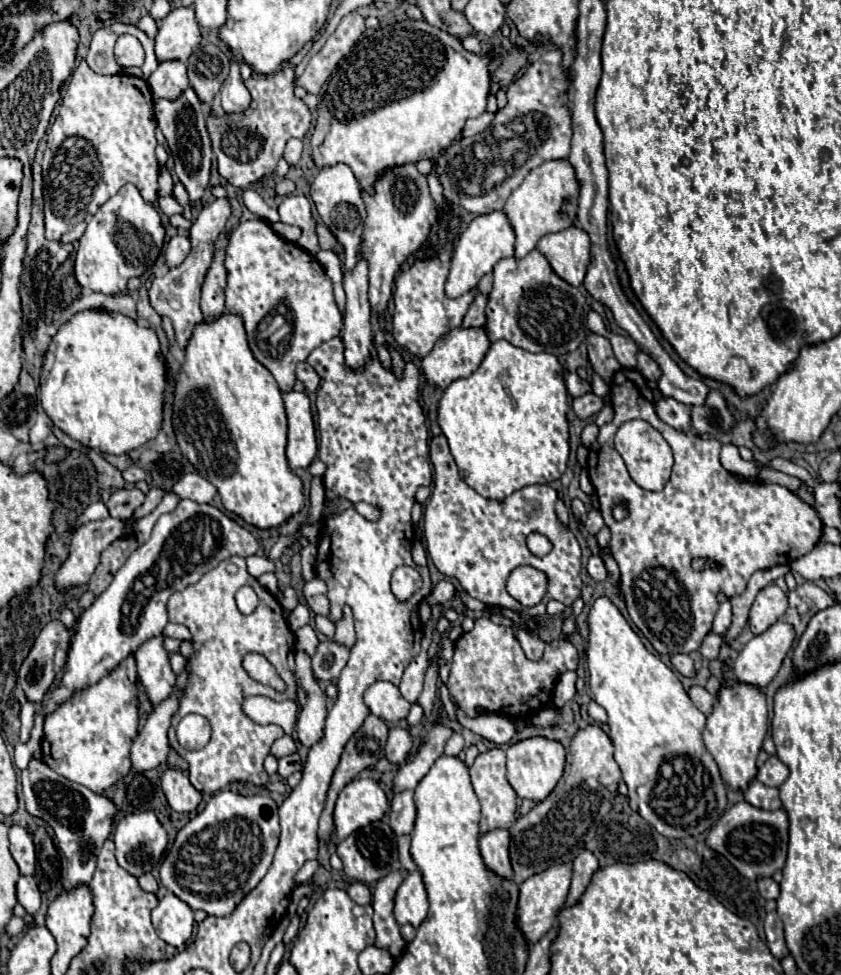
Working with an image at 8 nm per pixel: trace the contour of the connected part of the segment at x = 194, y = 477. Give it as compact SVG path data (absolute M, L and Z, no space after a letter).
M187 473L185 477L181 477L175 483L173 493L179 495L181 499L191 499L197 503L211 503L213 497L217 495L217 489L207 479L203 479L201 475Z

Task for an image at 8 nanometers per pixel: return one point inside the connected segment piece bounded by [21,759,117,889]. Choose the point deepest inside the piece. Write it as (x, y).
(82, 820)

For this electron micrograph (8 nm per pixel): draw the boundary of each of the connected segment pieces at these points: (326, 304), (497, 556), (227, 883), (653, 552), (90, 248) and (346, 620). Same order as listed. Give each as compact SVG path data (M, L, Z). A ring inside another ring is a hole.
M263 219L245 221L229 235L225 269L227 311L243 319L253 357L271 371L281 393L291 391L297 363L343 327L331 279L313 255L281 239Z
M445 435L433 437L431 445L431 463L435 467L435 487L433 493L425 505L425 541L427 541L427 551L433 557L435 567L447 575L447 577L455 577L461 587L475 599L483 601L485 605L495 605L495 607L505 607L511 611L521 611L529 617L537 617L545 613L545 605L549 599L557 599L563 605L571 605L579 595L581 595L581 565L579 565L579 543L575 539L575 535L559 525L559 519L555 515L555 503L557 503L557 491L551 489L549 485L531 485L525 489L519 489L517 493L509 495L505 501L489 501L485 497L481 497L477 491L473 491L469 485L465 485L465 481L459 477L457 473L457 465L449 453ZM531 533L541 533L545 535L551 543L553 549L549 555L545 557L535 557L529 549L527 549L527 537ZM521 565L529 565L535 567L539 571L545 573L547 577L547 593L541 599L539 605L535 607L523 607L517 599L513 599L507 593L507 579L511 575L513 569L521 567Z
M221 791L209 799L205 809L193 817L179 833L161 865L161 883L183 899L193 911L203 909L209 915L229 915L235 905L265 877L271 867L273 853L279 845L279 813L277 803L265 795L243 797L239 793Z
M619 369L613 375L611 405L613 405L615 417L611 423L599 429L597 443L589 447L587 469L589 469L589 479L599 497L599 511L605 519L605 525L611 529L609 549L621 571L621 593L623 593L629 617L639 627L639 631L649 639L649 643L655 647L659 655L673 657L679 653L697 651L703 639L709 635L713 627L713 619L719 611L717 591L723 591L727 597L735 597L743 593L749 577L755 571L771 569L775 565L789 565L795 559L807 555L819 543L823 523L817 511L805 501L801 501L787 487L773 485L773 483L765 485L765 483L743 481L737 475L723 469L723 465L719 463L721 443L717 439L705 439L699 433L681 433L665 425L657 417L653 391L637 369ZM629 419L643 419L651 423L673 449L673 455L675 455L673 475L665 485L665 489L659 493L645 491L639 485L635 485L635 481L629 477L625 469L621 455L613 447L613 433L617 431L617 425ZM621 499L629 503L629 515L625 521L617 523L613 521L611 507ZM693 559L709 559L717 567L695 571L691 567Z
M131 183L123 185L89 221L75 255L75 279L81 287L105 295L123 295L131 277L141 277L157 261L165 241L161 211L147 203Z
M343 607L343 617L337 621L337 631L333 637L337 643L345 645L345 647L353 647L355 643L355 629L353 629L353 613L351 607Z

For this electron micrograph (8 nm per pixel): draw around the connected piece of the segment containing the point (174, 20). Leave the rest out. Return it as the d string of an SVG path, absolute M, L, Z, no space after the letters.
M175 7L165 19L159 21L159 33L155 37L155 55L159 61L187 61L187 57L199 47L199 43L201 33L193 7Z

